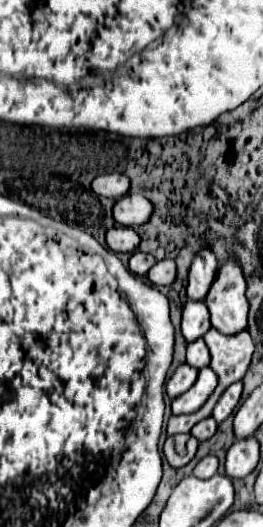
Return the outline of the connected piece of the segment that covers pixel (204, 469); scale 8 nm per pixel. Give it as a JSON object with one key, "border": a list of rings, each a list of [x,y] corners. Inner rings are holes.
{"border":[[[205,456],[205,458],[195,466],[193,474],[195,474],[197,478],[207,480],[207,478],[211,478],[211,476],[215,476],[215,474],[217,474],[217,466],[219,466],[217,456]]]}

